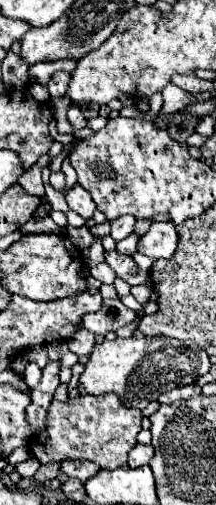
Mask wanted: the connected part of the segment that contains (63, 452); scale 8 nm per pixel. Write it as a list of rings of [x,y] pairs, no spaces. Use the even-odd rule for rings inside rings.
[[[86,394],[68,402],[54,400],[48,408],[46,428],[32,442],[32,452],[42,464],[86,458],[96,462],[100,468],[114,470],[126,464],[128,452],[136,446],[136,436],[142,430],[140,420],[142,412],[138,408],[122,406],[116,394]]]

